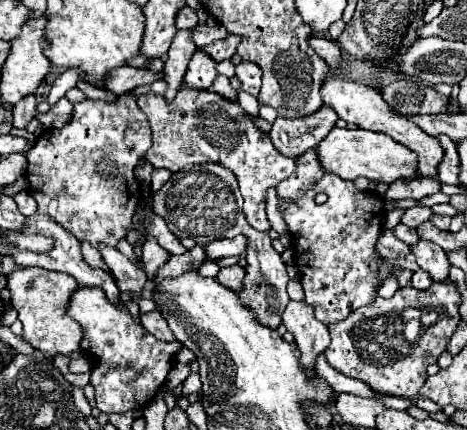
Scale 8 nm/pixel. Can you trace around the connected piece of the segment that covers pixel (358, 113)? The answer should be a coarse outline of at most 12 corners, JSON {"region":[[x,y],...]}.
{"region":[[328,78],[320,94],[342,120],[384,132],[418,154],[430,178],[438,140],[386,106],[370,86]]}

